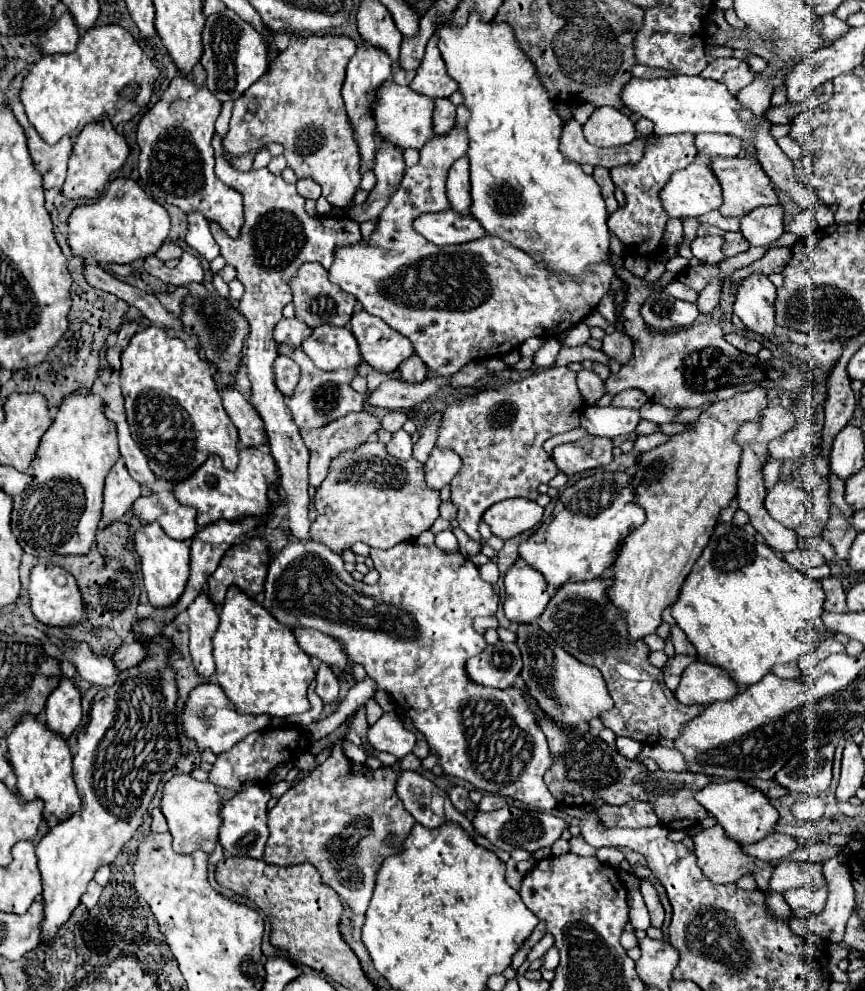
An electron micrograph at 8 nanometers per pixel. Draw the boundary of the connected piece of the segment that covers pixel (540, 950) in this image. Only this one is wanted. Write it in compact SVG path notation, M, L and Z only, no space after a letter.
M548 933L548 935L546 935L546 937L544 937L544 939L542 939L542 941L540 941L532 951L530 951L530 953L528 953L528 959L534 961L534 959L542 957L542 955L552 947L552 945L554 945L554 937Z

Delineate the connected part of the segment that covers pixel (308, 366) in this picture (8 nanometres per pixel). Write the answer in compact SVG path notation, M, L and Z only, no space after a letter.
M280 345L280 353L292 357L302 369L300 381L298 381L292 397L286 399L290 415L294 419L294 423L298 425L298 429L318 429L352 411L362 411L364 395L356 395L356 391L350 387L350 381L358 375L358 371L354 371L354 369L340 369L340 371L332 371L332 373L320 371L306 357L306 353L302 353L302 349L292 349L288 345Z

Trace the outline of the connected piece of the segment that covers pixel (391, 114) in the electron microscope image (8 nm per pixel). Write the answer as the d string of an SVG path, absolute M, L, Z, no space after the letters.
M384 81L380 89L376 89L374 97L374 111L372 117L376 121L376 135L382 141L388 141L396 145L398 149L422 149L432 137L432 111L434 111L434 101L414 93L410 87L400 87L394 81Z

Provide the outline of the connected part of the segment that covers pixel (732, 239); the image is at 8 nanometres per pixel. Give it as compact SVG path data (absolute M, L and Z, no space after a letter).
M726 231L724 239L726 239L726 245L724 245L726 257L732 257L736 253L742 253L742 251L750 249L748 241L744 241L744 235L740 231Z

